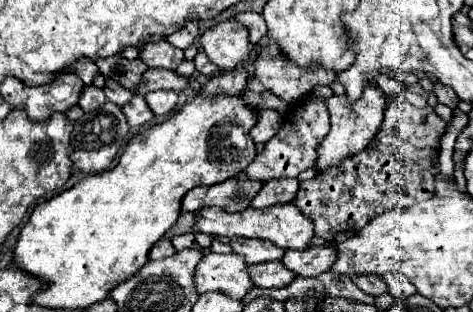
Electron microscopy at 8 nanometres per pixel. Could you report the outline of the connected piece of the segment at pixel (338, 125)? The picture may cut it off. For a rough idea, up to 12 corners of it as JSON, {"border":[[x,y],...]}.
{"border":[[372,82],[356,104],[326,100],[330,132],[318,146],[322,172],[376,136],[386,94]]}

